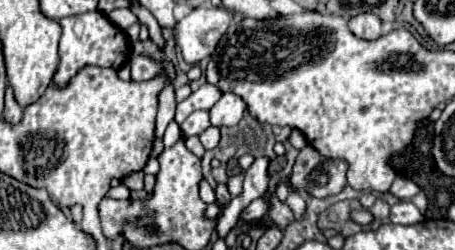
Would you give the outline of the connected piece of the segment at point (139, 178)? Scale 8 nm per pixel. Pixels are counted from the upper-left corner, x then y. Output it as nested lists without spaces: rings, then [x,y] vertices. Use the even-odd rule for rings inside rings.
[[[142,170],[139,172],[133,172],[124,178],[122,183],[125,184],[131,191],[139,191],[143,189],[143,177],[144,172]]]

